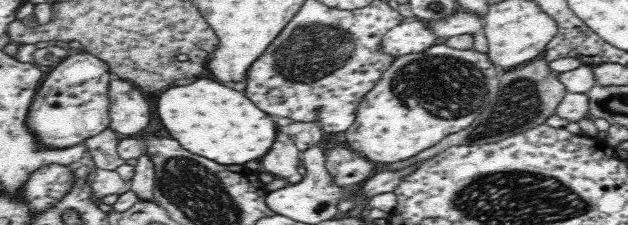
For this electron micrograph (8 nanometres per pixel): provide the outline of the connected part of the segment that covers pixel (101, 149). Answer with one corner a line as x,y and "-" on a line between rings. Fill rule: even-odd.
109,128
95,137
85,139
83,144
99,169
116,171
120,165
126,163
117,152
117,145
119,145
117,133

